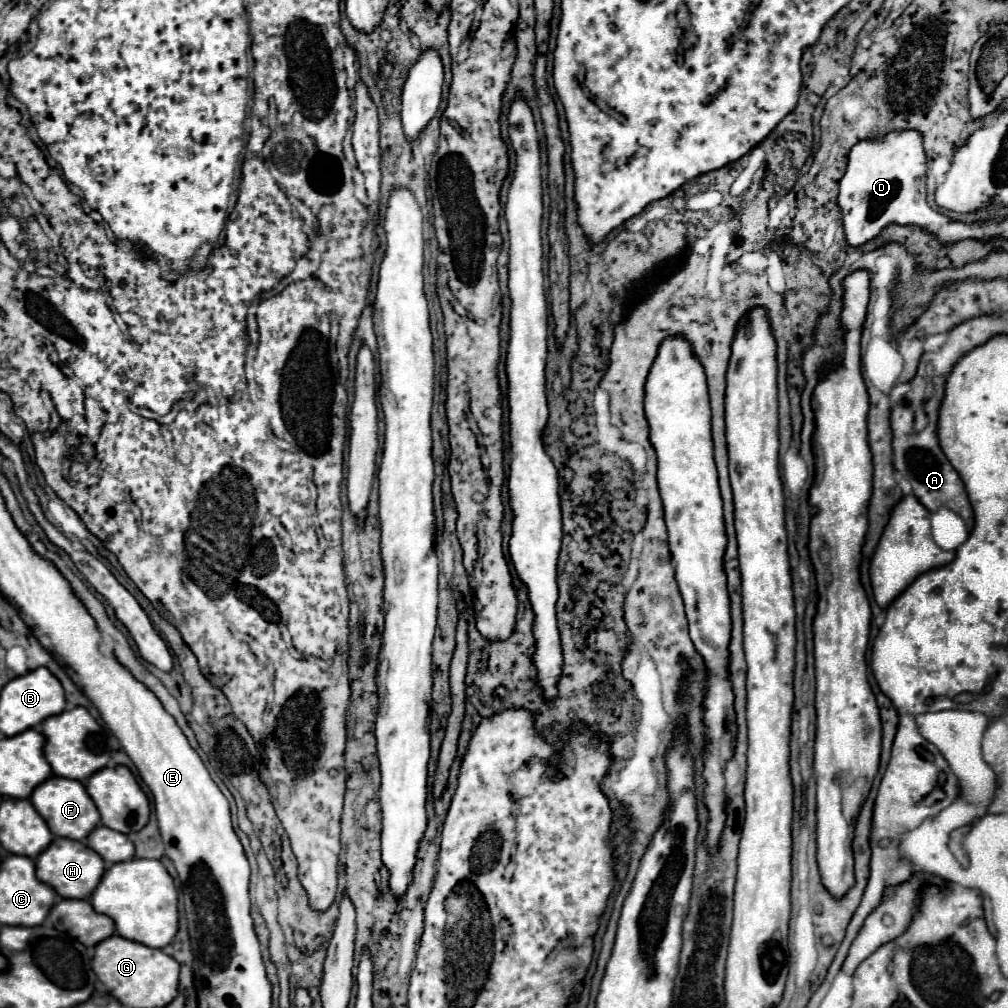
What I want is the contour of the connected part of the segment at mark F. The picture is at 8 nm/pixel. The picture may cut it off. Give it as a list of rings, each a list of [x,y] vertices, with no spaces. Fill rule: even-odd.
[[[51,776],[49,780],[45,780],[35,788],[35,792],[31,794],[31,802],[37,808],[37,812],[45,818],[47,826],[55,836],[85,840],[91,834],[91,830],[99,824],[99,810],[91,800],[91,796],[87,794],[85,786],[69,778]]]

